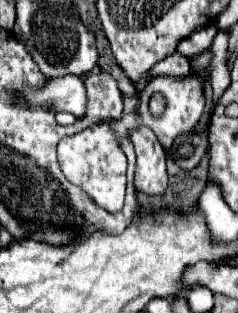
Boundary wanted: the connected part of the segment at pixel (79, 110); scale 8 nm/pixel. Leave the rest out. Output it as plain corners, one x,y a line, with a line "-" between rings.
64,76
64,78
52,78
50,82
48,82
48,88
44,88
44,90
50,90
50,92
36,92
32,86
26,86
28,90
26,90
26,106
28,108
34,108
34,106
52,106
52,110
54,112
70,112
70,114
74,114
74,116
82,116
84,114
84,106
86,106
86,90
84,90
84,82
82,82
82,78
80,76

